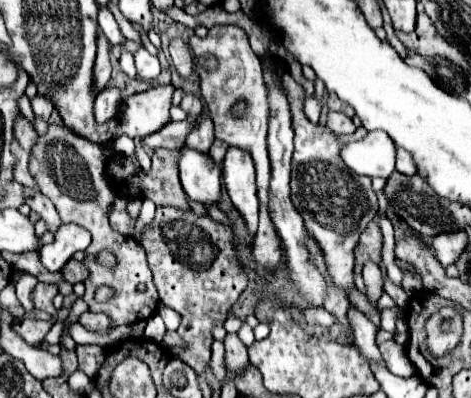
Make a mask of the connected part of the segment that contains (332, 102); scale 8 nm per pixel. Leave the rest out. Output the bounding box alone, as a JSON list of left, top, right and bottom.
[327,93,355,117]

